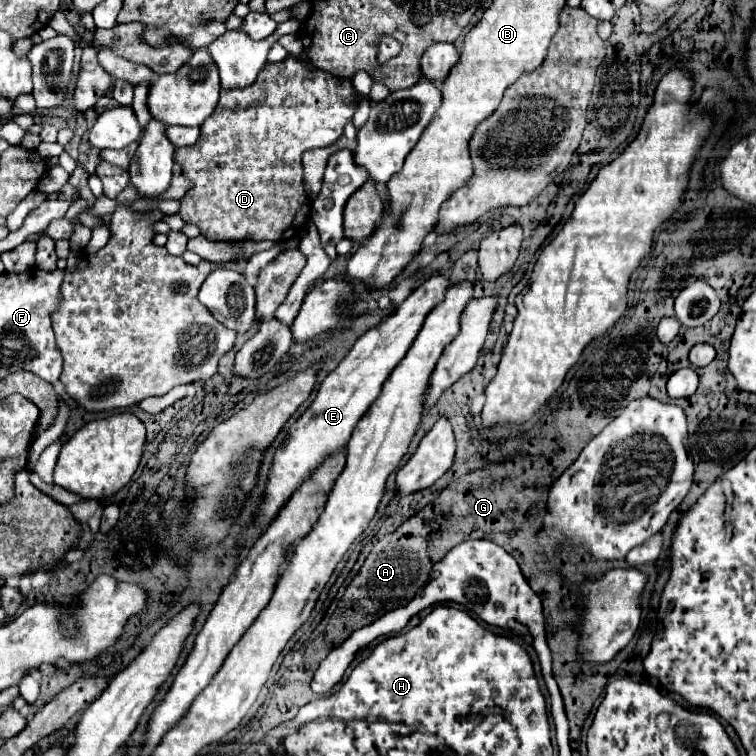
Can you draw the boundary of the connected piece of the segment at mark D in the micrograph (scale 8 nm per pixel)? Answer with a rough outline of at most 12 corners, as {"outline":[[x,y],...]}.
{"outline":[[291,56],[221,90],[175,152],[183,222],[283,242],[301,156],[353,118],[351,80]]}

